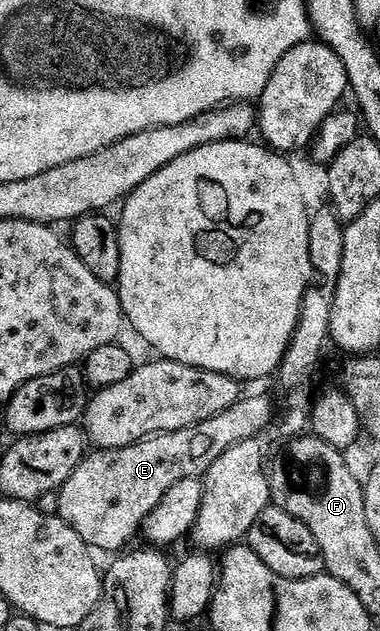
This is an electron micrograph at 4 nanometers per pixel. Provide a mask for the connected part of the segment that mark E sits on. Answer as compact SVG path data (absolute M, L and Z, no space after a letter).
M251 396L248 398L241 398L229 410L225 410L221 414L217 414L213 418L209 418L200 424L189 426L185 430L177 430L176 432L160 432L158 436L149 436L146 440L138 440L135 444L130 444L124 448L104 448L102 450L92 451L90 454L84 456L83 461L77 466L77 470L73 470L71 477L64 482L62 488L59 489L57 495L59 498L58 515L62 516L64 520L70 524L73 530L77 530L77 534L85 541L92 549L98 550L100 548L103 552L115 552L111 554L119 554L128 547L127 543L134 538L135 535L140 535L141 529L146 525L149 514L153 514L153 510L161 502L161 498L165 498L165 494L177 482L181 482L185 478L199 478L209 470L215 459L225 454L231 447L243 440L250 440L252 437L258 437L262 428L267 424L267 400L263 396Z

